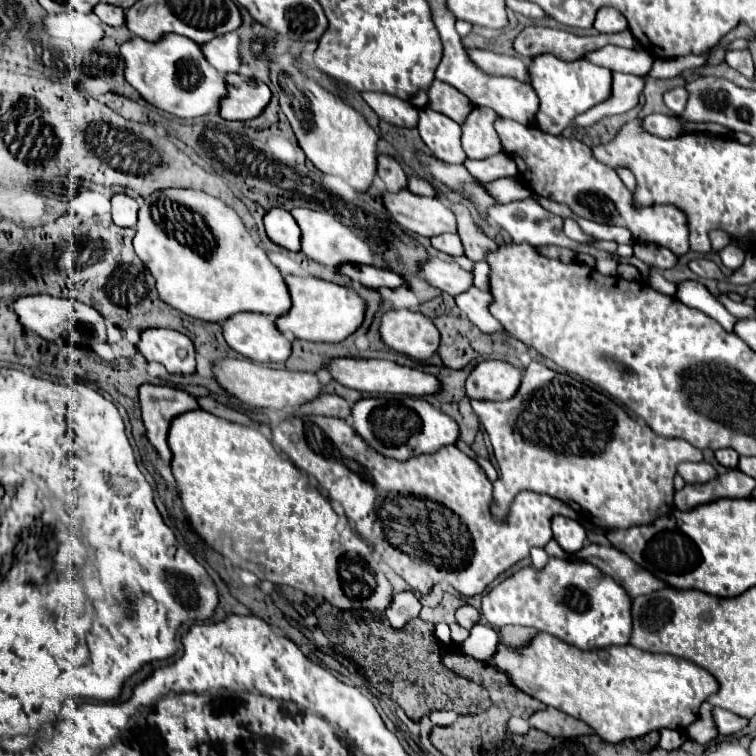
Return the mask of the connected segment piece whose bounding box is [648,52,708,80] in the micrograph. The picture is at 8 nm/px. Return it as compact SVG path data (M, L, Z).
M704 52L700 56L688 54L688 56L680 56L680 58L658 58L658 60L654 60L648 76L650 78L658 78L658 80L680 76L680 74L684 74L684 70L692 70L692 68L704 66L706 56L708 56L708 52Z

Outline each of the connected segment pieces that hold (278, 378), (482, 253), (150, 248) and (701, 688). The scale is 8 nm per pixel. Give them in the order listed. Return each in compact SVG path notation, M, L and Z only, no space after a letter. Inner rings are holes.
M220 360L214 368L216 380L242 402L256 408L286 408L302 406L320 396L320 378L314 372L292 372L292 370L274 370L250 360Z
M458 202L452 204L450 210L456 214L458 220L458 236L464 244L466 256L474 262L480 262L486 258L486 252L496 252L498 244L494 240L490 240L488 236L484 236L482 230L476 228L474 218L472 218L472 208L468 202Z
M166 188L152 192L138 210L138 232L134 236L134 250L156 278L160 298L192 318L224 324L230 316L238 312L260 312L278 318L284 316L290 308L290 292L280 270L252 240L238 214L222 200L202 190Z
M542 632L522 648L498 644L490 666L506 674L518 690L586 722L610 744L658 728L684 732L698 718L700 704L718 690L710 672L676 656L644 652L630 644L584 652Z

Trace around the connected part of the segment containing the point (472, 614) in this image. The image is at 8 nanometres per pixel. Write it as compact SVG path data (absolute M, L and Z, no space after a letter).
M464 604L464 606L460 606L460 608L456 610L456 622L458 622L460 626L464 626L466 630L470 630L478 620L480 620L480 612L478 612L476 608L468 606L468 604Z

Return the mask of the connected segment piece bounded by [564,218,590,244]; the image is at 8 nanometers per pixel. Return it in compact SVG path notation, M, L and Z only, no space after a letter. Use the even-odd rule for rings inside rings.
M564 218L564 232L566 232L568 238L572 238L572 240L576 240L576 242L582 242L582 244L586 244L586 242L590 240L588 234L584 234L584 232L580 230L578 222L572 220L572 218Z

